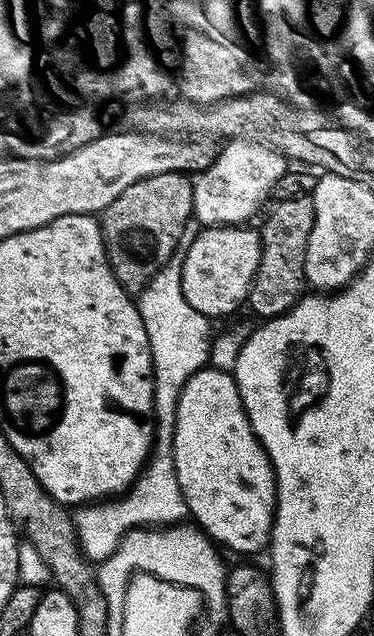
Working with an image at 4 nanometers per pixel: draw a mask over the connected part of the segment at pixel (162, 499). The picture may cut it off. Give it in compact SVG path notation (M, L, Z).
M177 264L166 265L163 272L156 273L141 290L136 304L153 357L152 417L155 419L155 437L141 473L124 494L82 504L72 511L73 527L77 530L81 553L93 564L107 560L130 530L175 526L189 518L183 488L179 488L179 476L175 476L173 417L183 384L209 362L211 322L195 312L191 304L187 304L181 288L181 267Z

